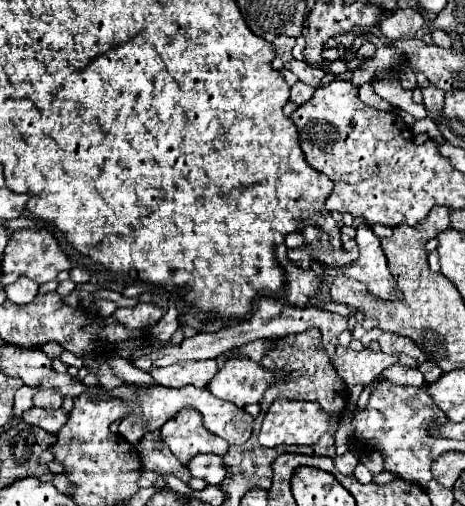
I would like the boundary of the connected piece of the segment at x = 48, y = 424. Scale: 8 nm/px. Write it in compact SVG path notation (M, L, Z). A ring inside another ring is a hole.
M32 407L32 409L24 411L24 415L22 415L24 423L36 425L36 427L48 431L48 433L58 433L58 429L66 423L66 419L68 419L68 415L62 409L58 409L58 411L46 411L46 409Z

